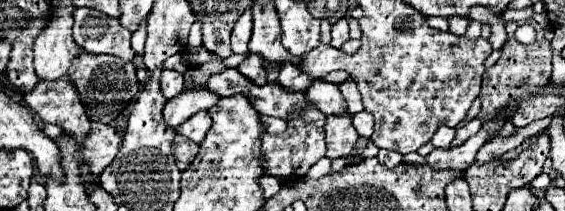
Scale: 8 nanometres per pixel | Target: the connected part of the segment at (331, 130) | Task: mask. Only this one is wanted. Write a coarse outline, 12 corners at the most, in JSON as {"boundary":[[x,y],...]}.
{"boundary":[[352,114],[326,116],[326,156],[348,156],[358,140]]}

